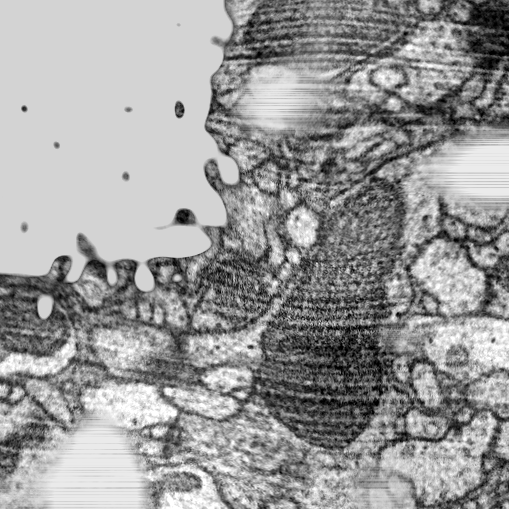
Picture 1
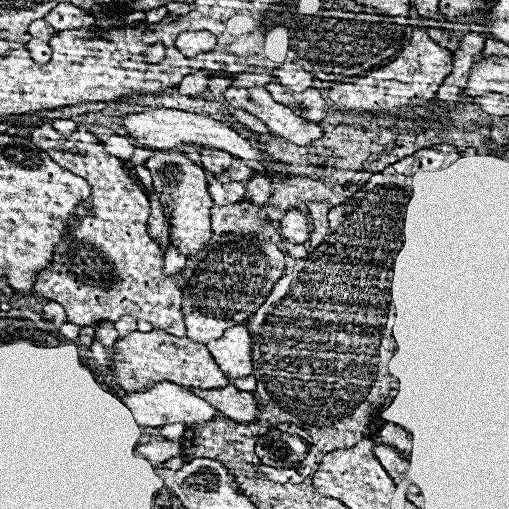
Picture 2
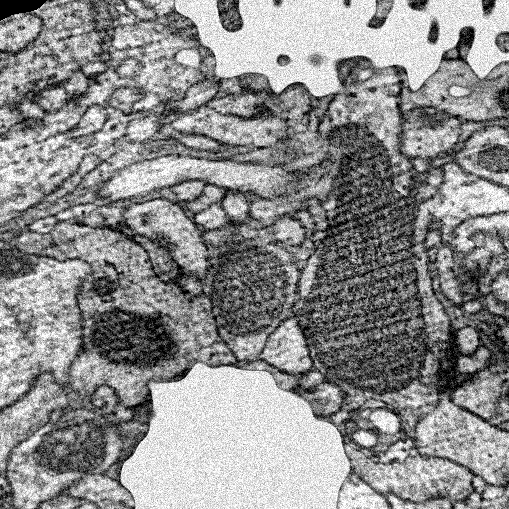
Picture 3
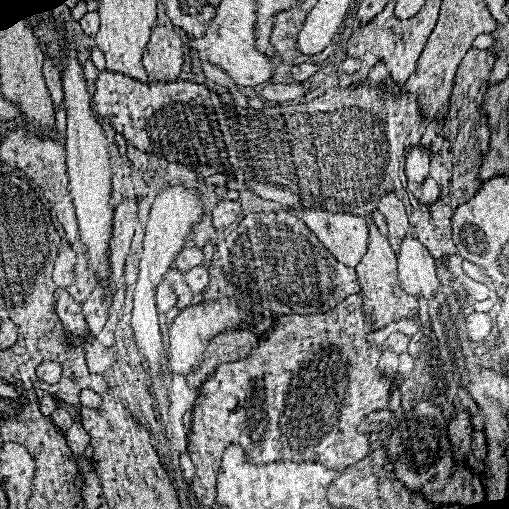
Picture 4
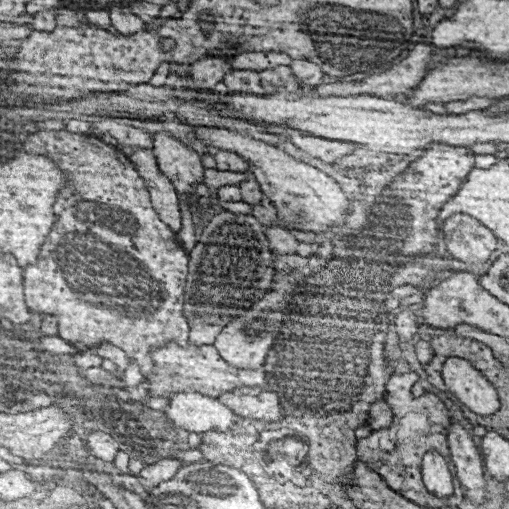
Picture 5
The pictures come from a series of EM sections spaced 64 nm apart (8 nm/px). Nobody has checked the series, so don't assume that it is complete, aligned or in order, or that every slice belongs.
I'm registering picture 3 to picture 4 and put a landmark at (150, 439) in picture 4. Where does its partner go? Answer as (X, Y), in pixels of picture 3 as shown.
(62, 182)

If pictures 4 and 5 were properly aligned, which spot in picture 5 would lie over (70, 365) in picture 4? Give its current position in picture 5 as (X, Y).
(206, 43)

